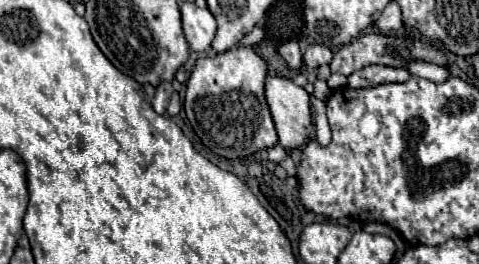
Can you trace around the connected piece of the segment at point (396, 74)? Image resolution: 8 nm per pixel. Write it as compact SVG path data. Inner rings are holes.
M371 66L363 68L359 72L353 72L349 76L349 88L359 90L359 88L371 88L379 84L391 84L391 82L407 82L409 72L403 68L383 68L383 66Z

